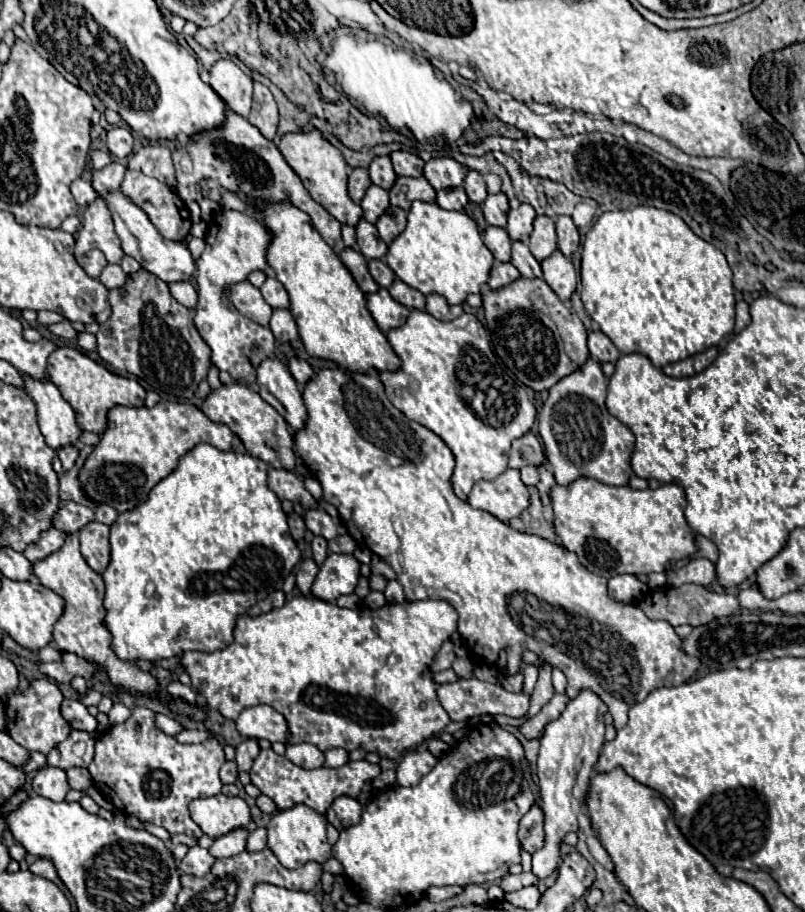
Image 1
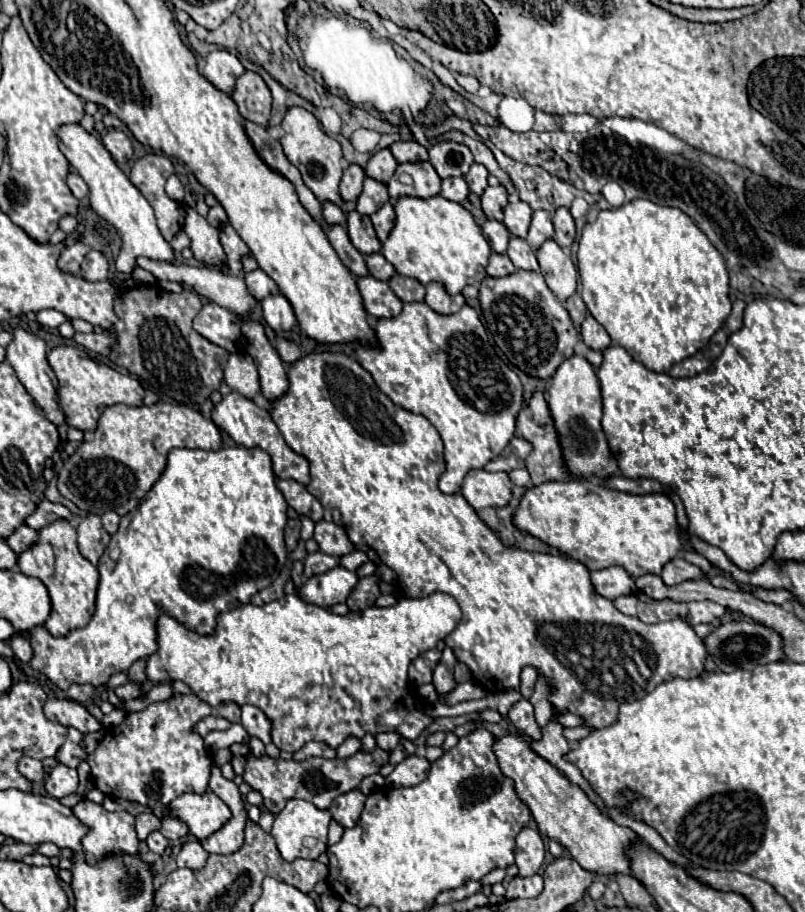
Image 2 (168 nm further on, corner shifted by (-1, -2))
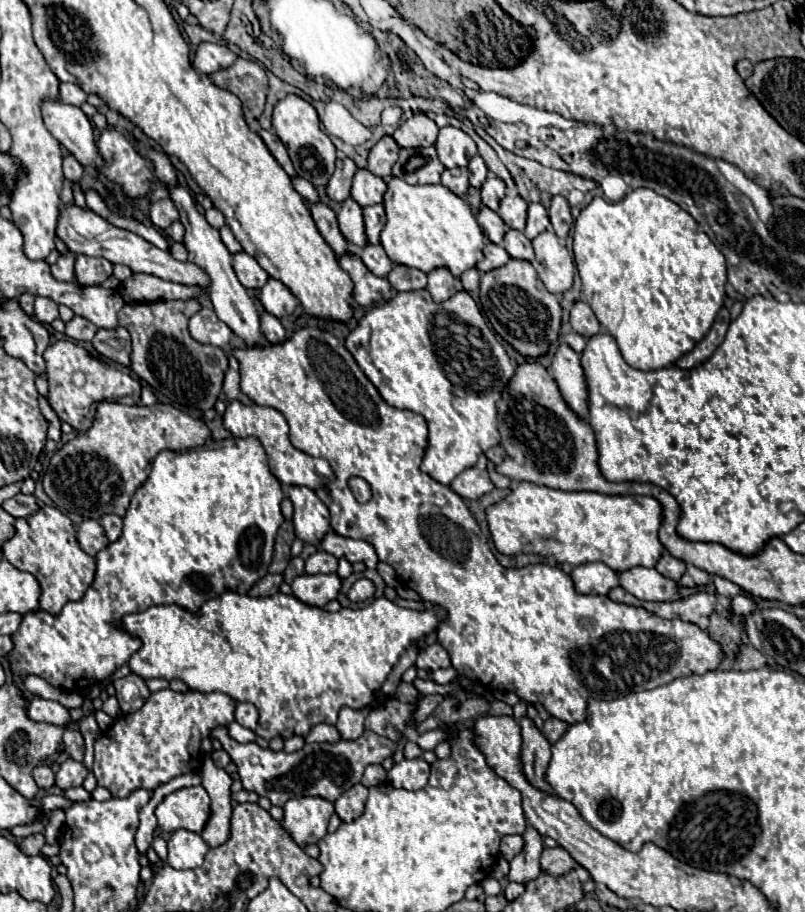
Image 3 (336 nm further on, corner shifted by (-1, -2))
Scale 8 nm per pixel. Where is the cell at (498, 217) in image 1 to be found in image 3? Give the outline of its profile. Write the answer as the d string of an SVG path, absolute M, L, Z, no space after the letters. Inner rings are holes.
M488 177L486 183L482 185L482 203L486 207L490 207L492 211L498 211L498 205L504 199L504 189L506 189L506 185L502 179Z

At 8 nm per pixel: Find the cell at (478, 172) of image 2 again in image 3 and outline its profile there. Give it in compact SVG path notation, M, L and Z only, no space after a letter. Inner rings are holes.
M480 155L472 157L472 161L468 165L468 171L470 171L470 185L476 187L476 189L480 189L482 183L486 181L486 173L488 173L484 159Z

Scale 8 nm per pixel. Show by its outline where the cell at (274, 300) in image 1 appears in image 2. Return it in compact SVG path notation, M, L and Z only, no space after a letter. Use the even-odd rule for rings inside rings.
M254 269L250 273L244 273L244 283L250 295L254 295L258 301L262 301L264 297L278 293L278 285L262 271L262 269Z

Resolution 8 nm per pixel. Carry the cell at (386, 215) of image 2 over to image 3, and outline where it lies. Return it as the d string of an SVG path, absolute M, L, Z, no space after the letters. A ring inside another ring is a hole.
M370 205L364 207L364 225L366 225L366 237L368 243L380 245L380 233L384 229L384 207L382 205Z

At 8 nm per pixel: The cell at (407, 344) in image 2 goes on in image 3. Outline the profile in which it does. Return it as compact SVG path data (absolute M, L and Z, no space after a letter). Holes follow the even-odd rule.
M426 289L396 293L388 303L376 305L364 315L358 327L346 337L346 349L354 355L356 363L388 405L410 409L426 419L430 435L422 471L434 481L450 485L452 479L472 467L482 453L500 445L496 401L500 401L504 385L512 381L516 367L488 327L476 301L466 291L456 293L444 303L434 303Z

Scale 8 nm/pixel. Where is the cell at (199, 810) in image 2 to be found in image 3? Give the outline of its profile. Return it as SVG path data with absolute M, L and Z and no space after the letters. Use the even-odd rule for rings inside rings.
M202 785L178 789L156 807L156 817L168 833L176 829L202 833L210 817L210 797Z

